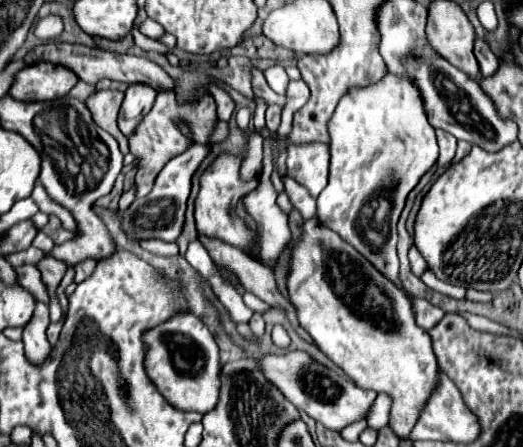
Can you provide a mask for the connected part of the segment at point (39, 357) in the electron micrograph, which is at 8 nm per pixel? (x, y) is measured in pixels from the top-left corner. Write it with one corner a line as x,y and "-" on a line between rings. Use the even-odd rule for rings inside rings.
37,303
33,319
23,329
25,357
33,365
43,365
51,353
51,345
45,337
47,325
49,325
49,307
43,303

